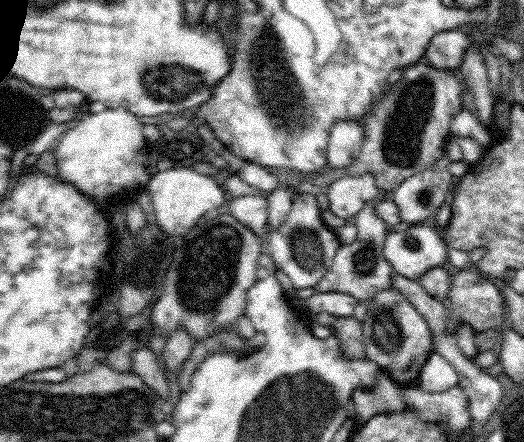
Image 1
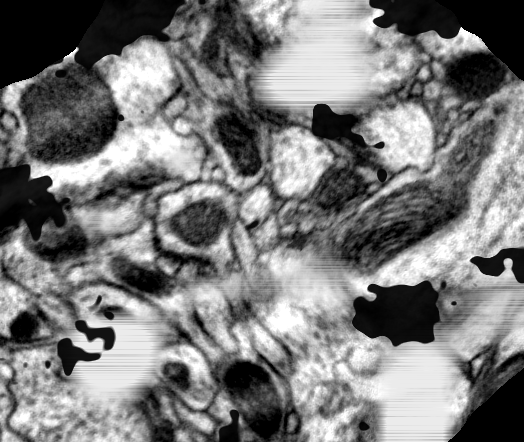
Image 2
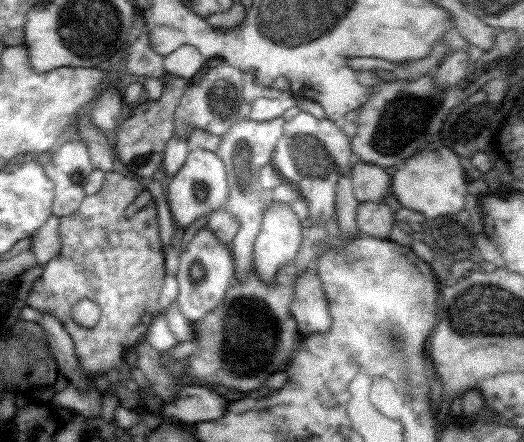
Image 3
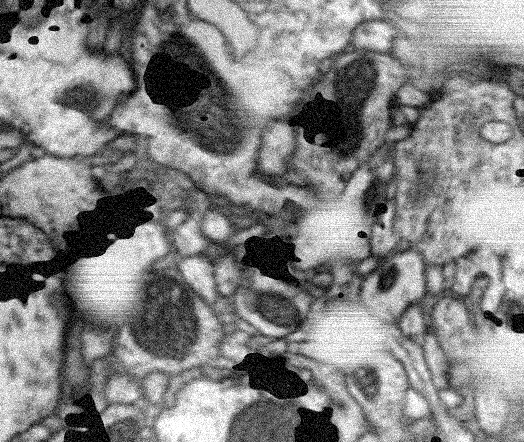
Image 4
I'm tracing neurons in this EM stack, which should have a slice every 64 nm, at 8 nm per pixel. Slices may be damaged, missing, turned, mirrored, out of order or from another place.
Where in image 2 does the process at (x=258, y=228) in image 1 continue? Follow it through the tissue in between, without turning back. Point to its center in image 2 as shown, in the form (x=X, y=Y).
(x=257, y=205)

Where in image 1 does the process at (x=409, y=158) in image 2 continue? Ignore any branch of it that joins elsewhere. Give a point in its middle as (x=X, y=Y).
(x=101, y=151)

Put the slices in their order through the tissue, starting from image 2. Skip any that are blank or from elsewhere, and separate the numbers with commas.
2, 3, 1, 4

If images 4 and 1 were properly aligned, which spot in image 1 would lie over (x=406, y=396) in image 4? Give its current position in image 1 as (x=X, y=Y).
(x=430, y=358)

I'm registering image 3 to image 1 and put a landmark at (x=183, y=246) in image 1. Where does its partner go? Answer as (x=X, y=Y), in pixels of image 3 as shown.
(x=438, y=130)

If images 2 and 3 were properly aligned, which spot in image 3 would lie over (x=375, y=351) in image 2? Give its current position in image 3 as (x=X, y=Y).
(x=399, y=397)

